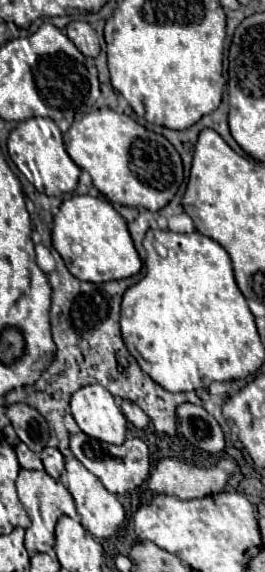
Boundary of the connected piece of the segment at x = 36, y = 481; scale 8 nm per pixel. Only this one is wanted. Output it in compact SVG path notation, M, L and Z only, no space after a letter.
M20 470L20 476L16 480L16 488L18 488L18 496L20 502L24 504L32 526L26 530L26 540L24 546L30 552L30 556L38 554L38 552L46 552L50 556L54 556L54 526L58 522L60 516L70 516L74 520L78 520L78 512L74 506L74 498L72 494L66 490L66 486L60 480L50 478L44 470Z

